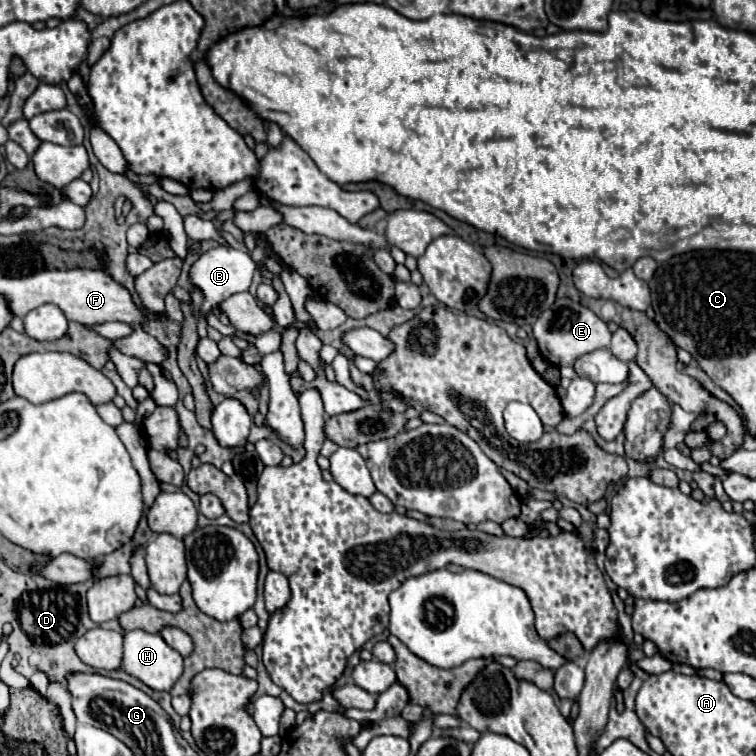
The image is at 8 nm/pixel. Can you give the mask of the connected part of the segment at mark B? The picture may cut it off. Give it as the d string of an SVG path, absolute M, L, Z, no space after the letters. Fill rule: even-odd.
M213 247L213 249L201 253L199 259L191 265L189 283L203 293L201 309L211 311L211 309L219 307L221 301L229 299L231 295L241 293L241 291L249 291L253 273L255 273L255 261L251 259L249 253L237 251L233 247Z

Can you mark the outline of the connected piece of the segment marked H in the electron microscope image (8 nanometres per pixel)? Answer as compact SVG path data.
M127 631L123 641L123 669L143 681L147 687L155 691L169 691L177 679L183 675L183 657L169 647L159 633L145 633L145 631Z

